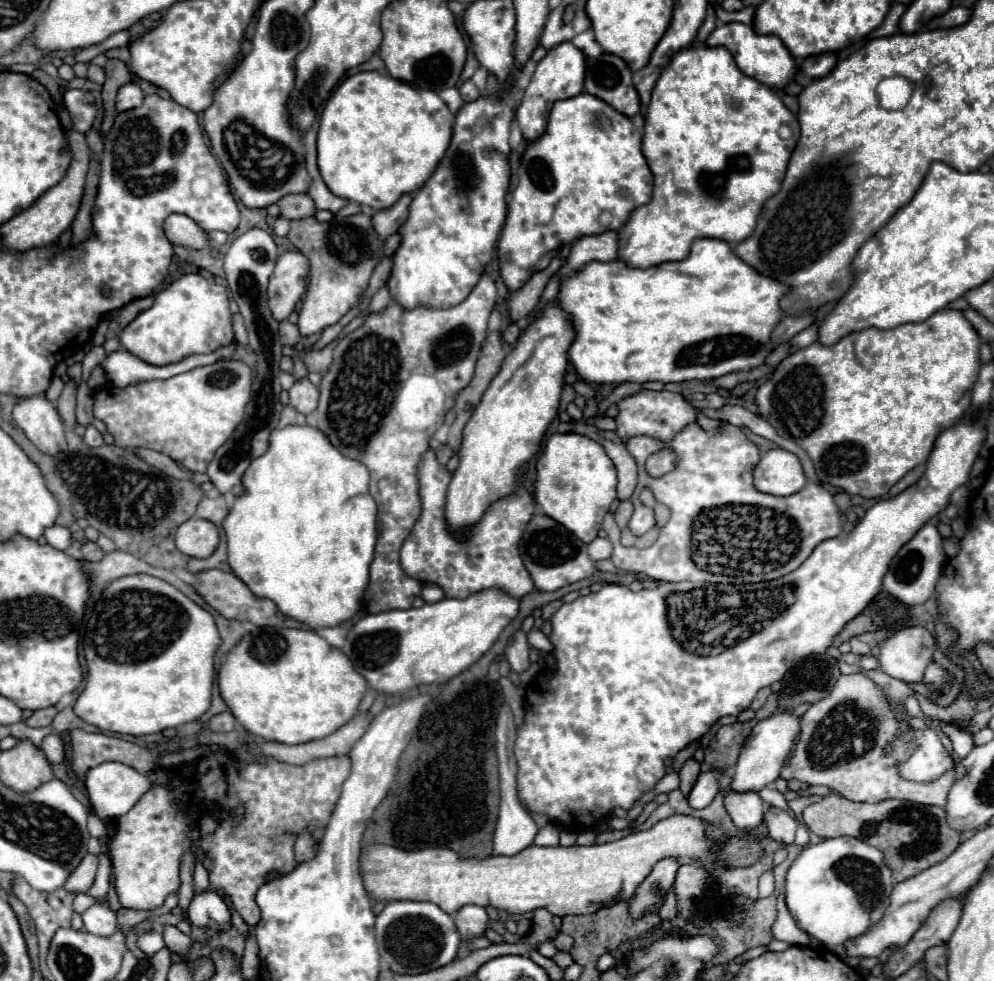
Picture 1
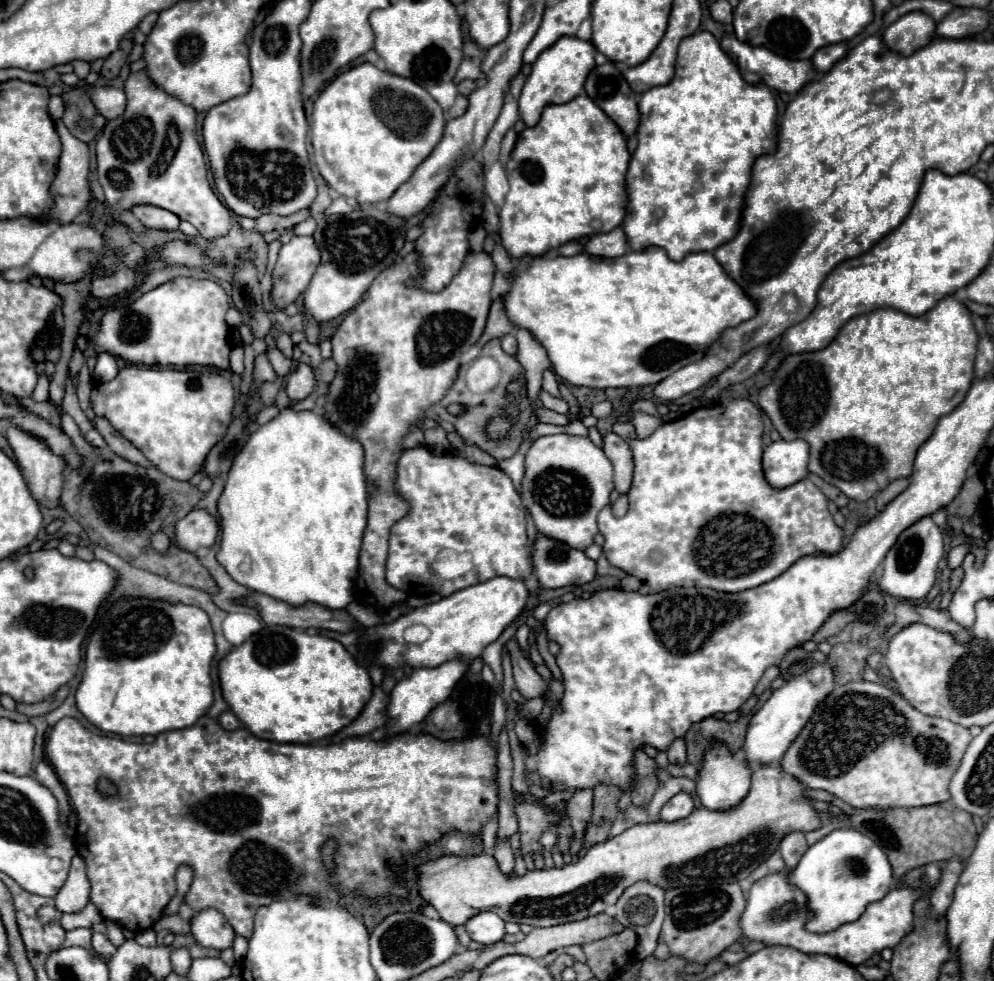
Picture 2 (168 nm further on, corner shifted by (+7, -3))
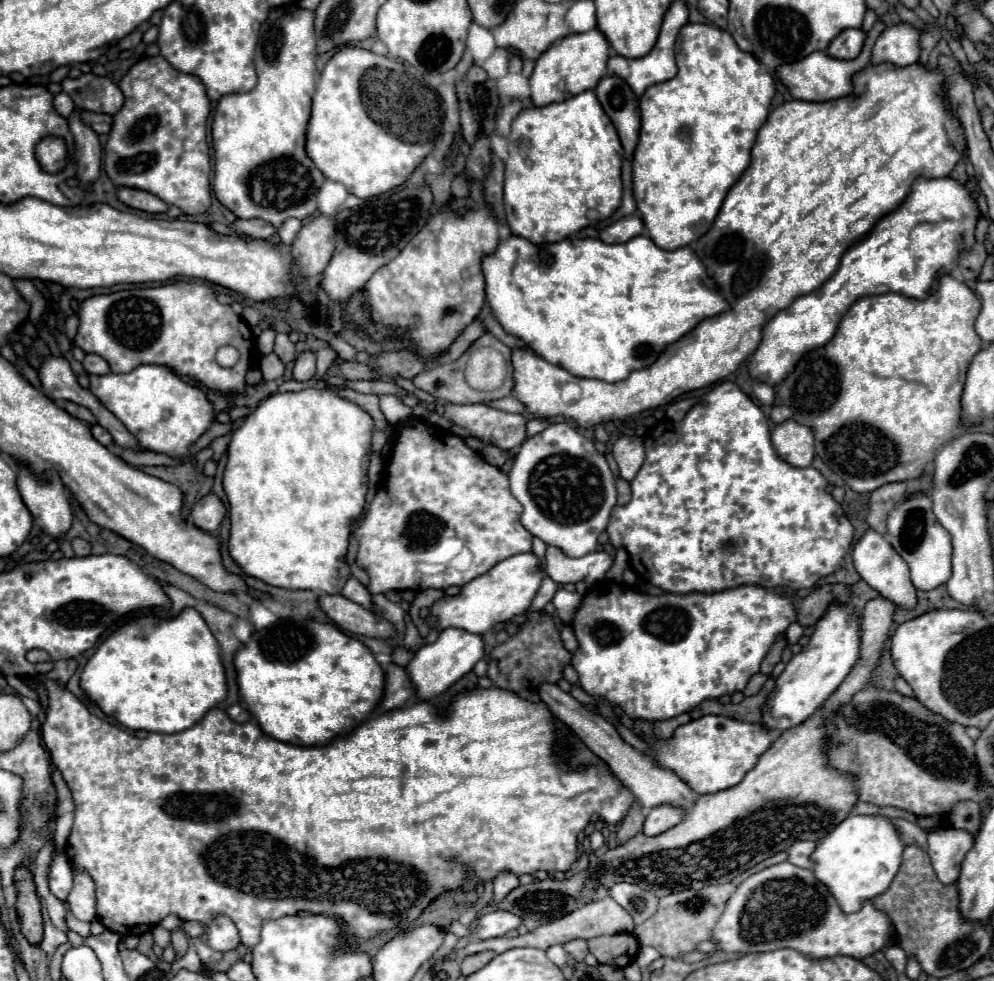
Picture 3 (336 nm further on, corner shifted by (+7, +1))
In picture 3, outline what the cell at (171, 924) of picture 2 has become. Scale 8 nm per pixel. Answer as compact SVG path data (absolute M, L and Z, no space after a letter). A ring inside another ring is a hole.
M172 932L172 946L174 946L174 952L176 952L176 958L182 958L188 950L188 942L186 942L186 936L180 934L180 932Z

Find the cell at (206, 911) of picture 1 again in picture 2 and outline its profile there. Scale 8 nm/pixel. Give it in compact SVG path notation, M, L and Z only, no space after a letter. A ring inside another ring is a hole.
M206 908L194 914L194 918L190 920L190 934L198 944L216 950L230 948L236 936L236 932L230 926L226 926L224 914L216 912L214 908Z

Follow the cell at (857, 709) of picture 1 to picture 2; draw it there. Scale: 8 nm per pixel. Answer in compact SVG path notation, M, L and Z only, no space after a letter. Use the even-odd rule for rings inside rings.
M854 680L838 684L816 706L780 768L808 788L822 788L852 808L930 806L950 798L948 782L970 742L968 728L918 712L884 684Z

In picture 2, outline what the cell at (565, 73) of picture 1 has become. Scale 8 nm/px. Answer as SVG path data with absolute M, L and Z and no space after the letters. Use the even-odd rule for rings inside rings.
M562 36L556 44L546 48L538 60L532 64L532 72L526 78L526 84L520 94L518 110L528 128L538 124L544 106L548 104L564 104L584 92L584 80L588 72L594 68L594 46L590 42L578 40L574 36Z

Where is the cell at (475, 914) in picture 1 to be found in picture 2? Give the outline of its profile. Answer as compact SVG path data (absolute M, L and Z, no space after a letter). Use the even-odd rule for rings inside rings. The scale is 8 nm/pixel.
M480 912L472 916L466 924L466 932L472 940L480 944L494 944L504 938L504 920L494 912Z

